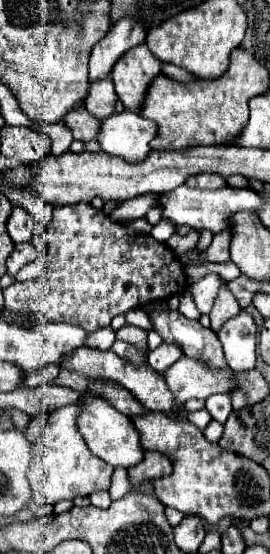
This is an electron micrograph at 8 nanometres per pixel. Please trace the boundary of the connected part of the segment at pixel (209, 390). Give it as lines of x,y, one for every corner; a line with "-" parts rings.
182,356
162,374
166,386
174,394
176,406
190,398
208,398
218,392
230,392
236,382
230,372
212,372
202,362

